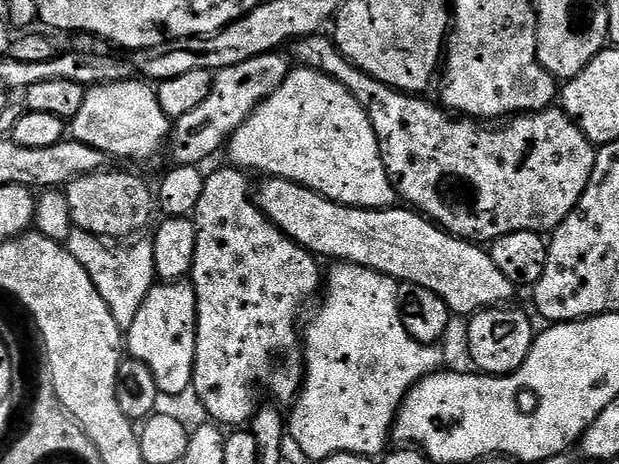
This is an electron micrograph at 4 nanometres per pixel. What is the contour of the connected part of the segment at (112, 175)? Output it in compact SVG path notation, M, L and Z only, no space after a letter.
M105 168L93 174L78 176L68 183L63 193L70 204L73 227L102 239L126 240L122 238L138 233L151 220L152 210L154 214L153 187L148 187L138 175L127 174L124 170Z

